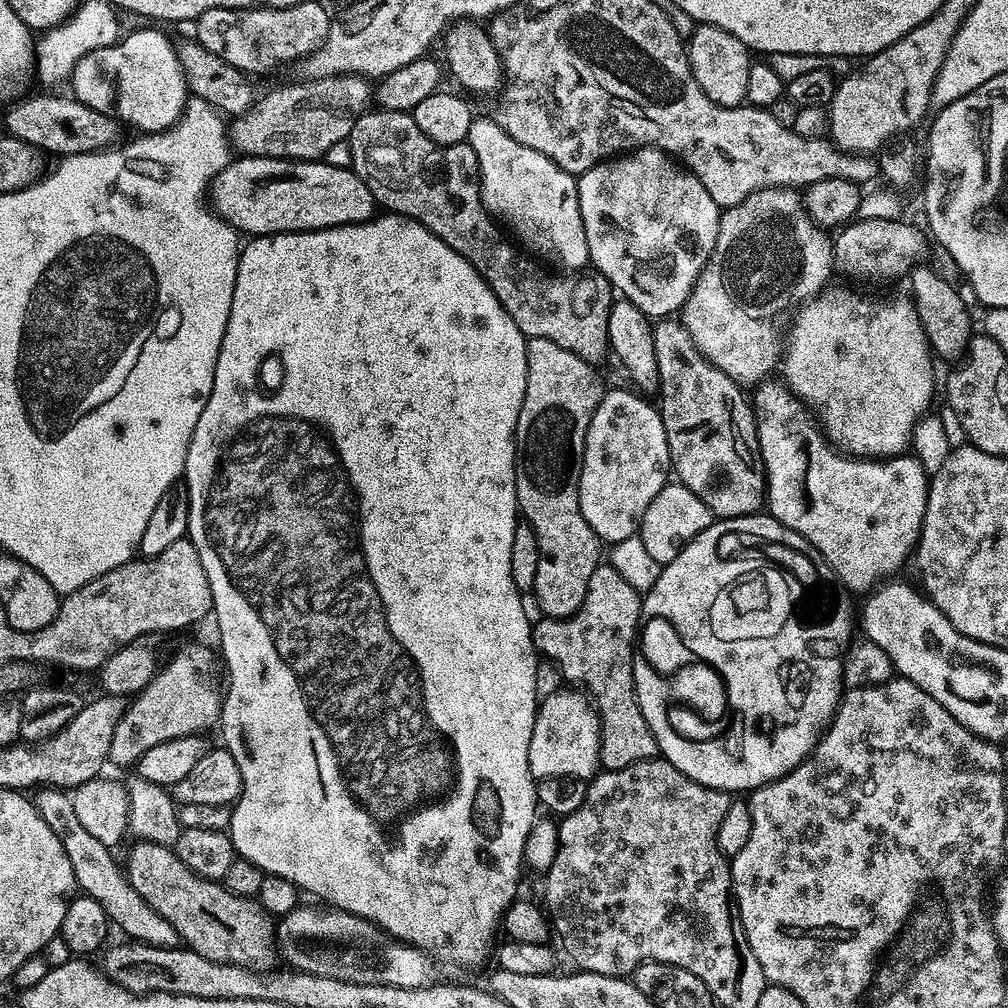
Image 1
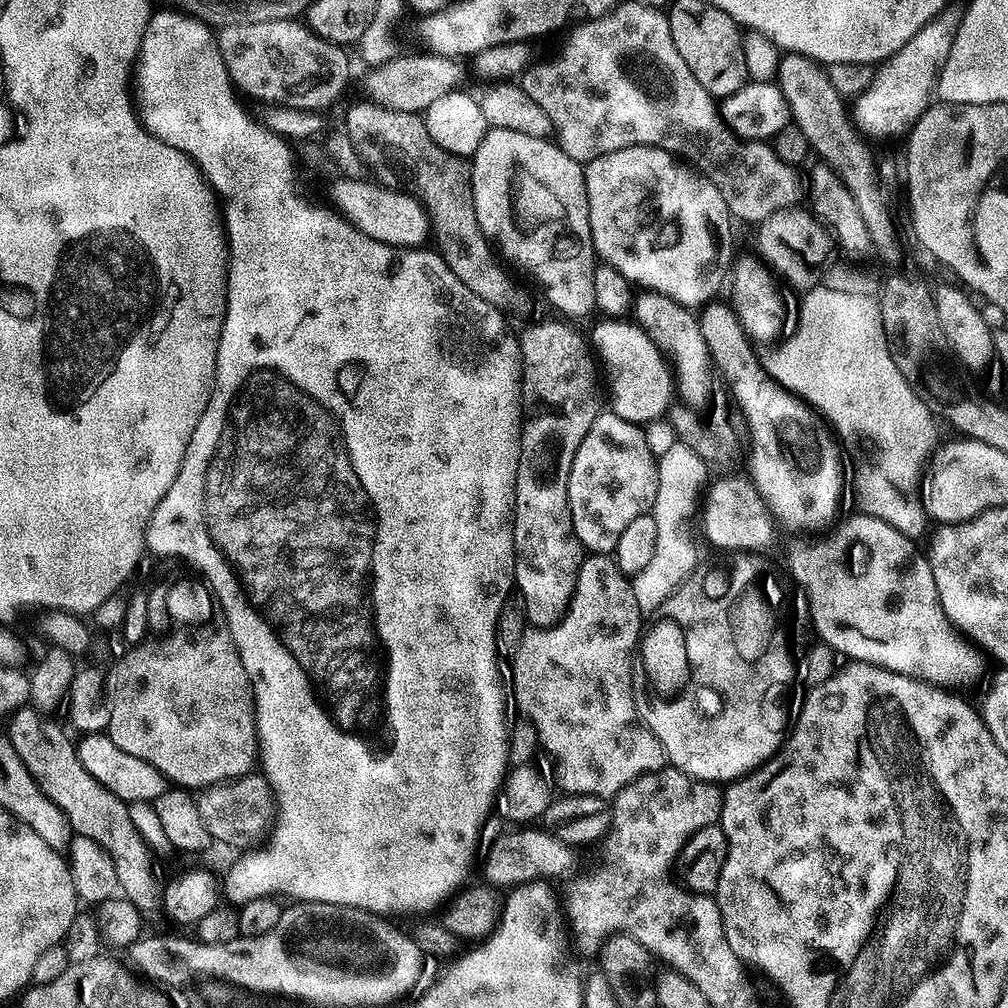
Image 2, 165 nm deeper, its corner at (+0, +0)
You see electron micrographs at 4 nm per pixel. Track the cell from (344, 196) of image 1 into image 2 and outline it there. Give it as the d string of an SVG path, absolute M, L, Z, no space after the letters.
M333 179L330 184L332 186L331 207L345 220L352 223L359 232L378 242L395 248L421 247L430 236L430 225L424 205L411 191L397 190L395 187L385 186L380 182L371 184L366 179Z

